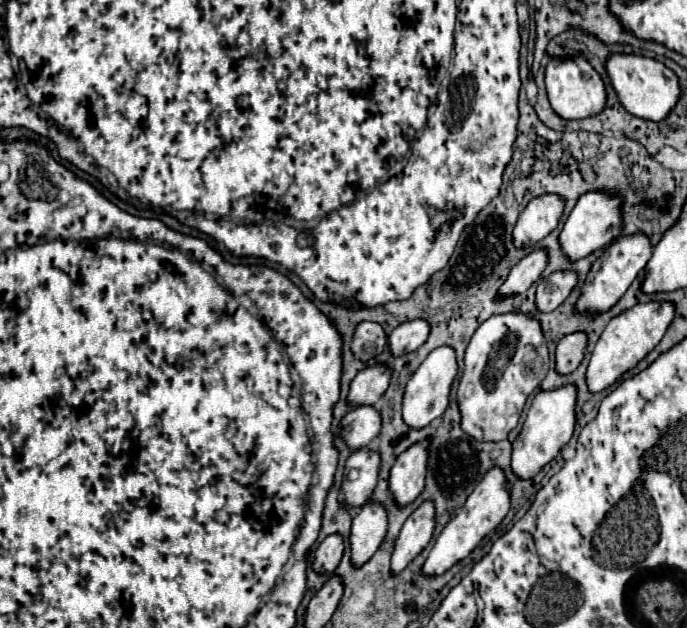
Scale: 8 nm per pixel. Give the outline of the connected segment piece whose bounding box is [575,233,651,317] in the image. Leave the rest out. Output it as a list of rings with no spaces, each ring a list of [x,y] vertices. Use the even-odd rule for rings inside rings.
[[[643,233],[617,239],[591,265],[591,269],[587,273],[587,279],[585,279],[583,287],[581,287],[581,295],[577,299],[575,309],[581,315],[587,315],[587,317],[597,317],[597,315],[609,311],[623,297],[623,293],[629,289],[629,285],[639,275],[639,271],[643,271],[643,267],[649,261],[649,257],[651,257],[651,243],[649,243],[649,239]]]

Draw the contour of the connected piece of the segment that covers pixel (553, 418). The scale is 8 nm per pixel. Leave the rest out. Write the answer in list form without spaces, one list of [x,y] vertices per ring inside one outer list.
[[[561,387],[557,391],[537,393],[523,423],[521,435],[513,443],[511,471],[515,473],[515,477],[533,479],[551,459],[555,459],[561,447],[571,439],[575,427],[575,401],[577,401],[575,387]]]

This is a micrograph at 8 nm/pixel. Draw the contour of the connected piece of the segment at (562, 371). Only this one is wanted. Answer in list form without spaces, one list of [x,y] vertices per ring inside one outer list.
[[[573,333],[573,335],[565,335],[555,351],[555,371],[559,375],[567,375],[573,373],[581,359],[583,359],[583,349],[585,349],[587,337],[585,333]]]

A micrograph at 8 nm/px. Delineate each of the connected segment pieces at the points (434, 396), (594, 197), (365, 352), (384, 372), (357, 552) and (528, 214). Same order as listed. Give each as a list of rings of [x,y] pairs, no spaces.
[[[437,347],[427,355],[427,359],[419,365],[413,377],[407,381],[405,395],[403,395],[403,421],[413,429],[427,427],[433,419],[441,417],[449,403],[451,383],[457,375],[457,361],[455,351],[451,347]]]
[[[603,191],[585,193],[577,201],[575,209],[571,211],[569,219],[565,221],[565,225],[559,233],[561,251],[569,261],[583,259],[583,257],[591,255],[593,251],[609,245],[621,233],[621,227],[623,227],[623,223],[621,223],[621,201],[619,201],[619,197],[609,197]]]
[[[359,323],[353,333],[351,341],[351,353],[359,361],[369,361],[377,357],[387,345],[387,335],[379,323]]]
[[[385,365],[365,367],[363,371],[357,373],[357,377],[349,385],[349,395],[347,395],[349,405],[351,407],[375,405],[379,401],[379,397],[387,391],[389,379],[391,379],[391,375]]]
[[[369,501],[357,515],[353,517],[353,527],[349,535],[351,543],[351,565],[361,567],[365,565],[371,555],[377,551],[381,541],[387,533],[387,519],[385,509],[377,507],[377,503]]]
[[[543,195],[533,199],[519,215],[513,229],[515,247],[533,247],[547,237],[559,223],[563,213],[563,199],[557,195]]]

